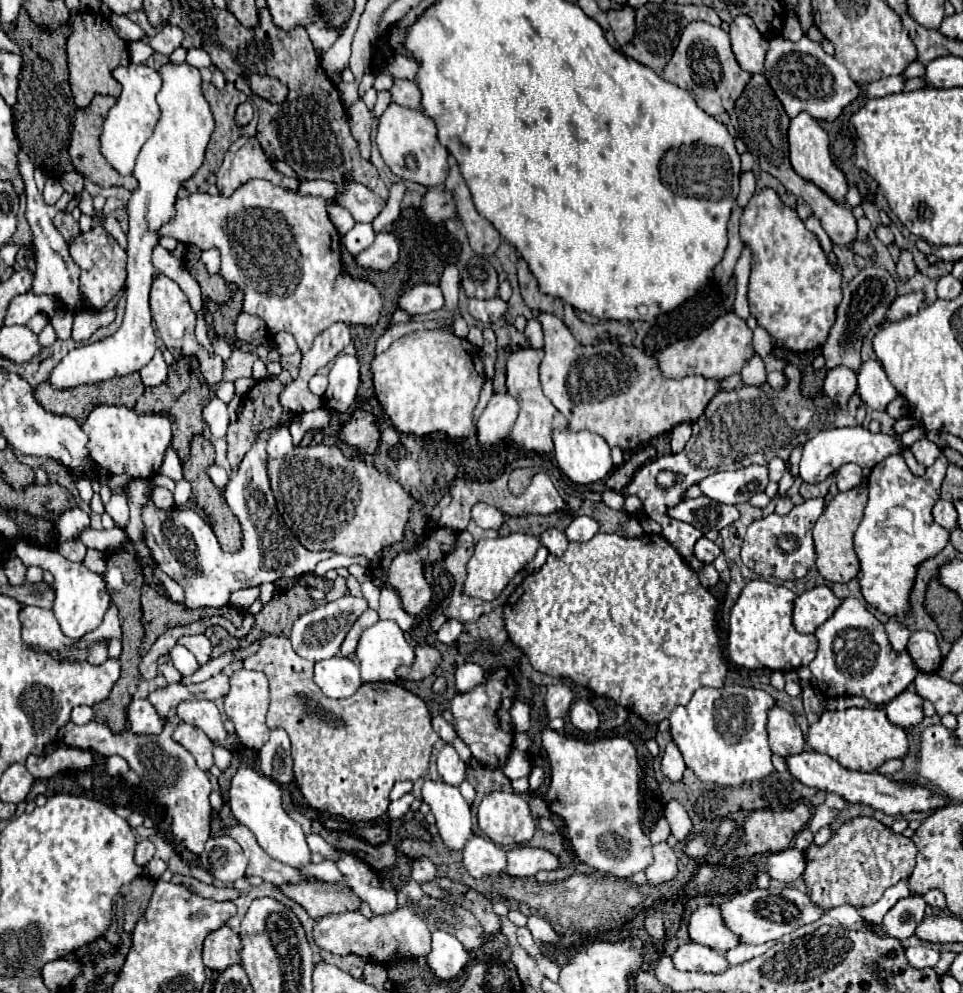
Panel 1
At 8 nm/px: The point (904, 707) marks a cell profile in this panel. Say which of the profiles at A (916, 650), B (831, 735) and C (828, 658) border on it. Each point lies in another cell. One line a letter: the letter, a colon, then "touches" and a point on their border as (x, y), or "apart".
A: apart
B: touches (891, 721)
C: touches (899, 693)

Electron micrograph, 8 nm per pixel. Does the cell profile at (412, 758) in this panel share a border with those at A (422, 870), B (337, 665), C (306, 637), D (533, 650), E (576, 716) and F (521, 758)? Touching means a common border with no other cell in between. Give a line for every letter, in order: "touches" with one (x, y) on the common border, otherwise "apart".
A: apart
B: touches (324, 693)
C: touches (297, 653)
D: apart
E: apart
F: apart

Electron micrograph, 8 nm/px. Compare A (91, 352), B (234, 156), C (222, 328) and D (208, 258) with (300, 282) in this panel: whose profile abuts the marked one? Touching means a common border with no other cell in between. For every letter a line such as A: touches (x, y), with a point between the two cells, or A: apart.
A: touches (170, 219)
B: touches (263, 179)
C: touches (242, 296)
D: touches (220, 255)

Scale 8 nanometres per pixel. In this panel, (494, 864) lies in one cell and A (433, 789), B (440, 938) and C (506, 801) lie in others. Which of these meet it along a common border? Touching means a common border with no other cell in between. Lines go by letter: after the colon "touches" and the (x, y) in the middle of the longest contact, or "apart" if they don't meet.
A: touches (466, 841)
B: apart
C: touches (491, 840)

